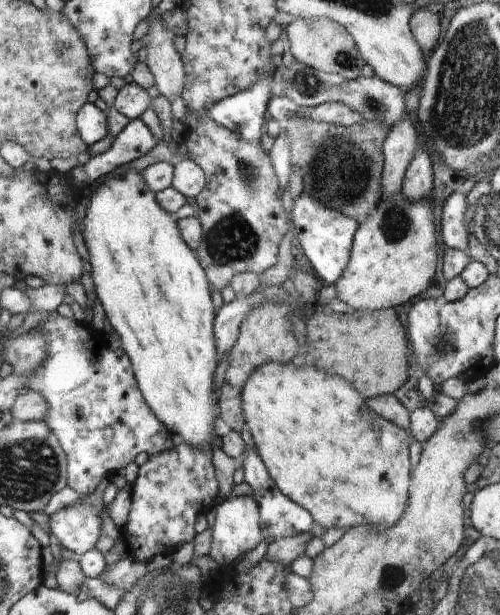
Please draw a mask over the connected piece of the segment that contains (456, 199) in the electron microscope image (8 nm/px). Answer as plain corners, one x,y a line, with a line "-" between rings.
461,190
452,193
444,201
439,232
442,234
442,241
450,249
467,251
469,229
466,228
464,215
468,206
466,195

